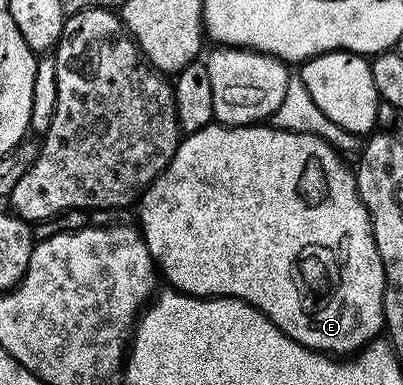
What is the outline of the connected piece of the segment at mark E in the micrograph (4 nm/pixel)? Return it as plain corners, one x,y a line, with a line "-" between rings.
214,123
203,131
182,136
171,163
167,163
164,171
149,184
139,202
141,238
147,243
147,251
153,256
153,264
157,266
160,276
164,280
166,277
169,280
166,282
178,293
188,293
191,297
234,297
246,301
267,319
271,319
279,331
295,339
295,343
313,349
316,353
332,355
338,359
360,353
370,341
378,340
385,324
385,272
383,259
379,259
379,247
375,247
375,235
371,231
367,207
363,207
359,199
357,174
350,162
348,165
344,159
346,158
332,144
313,133
276,129
269,123
232,127

